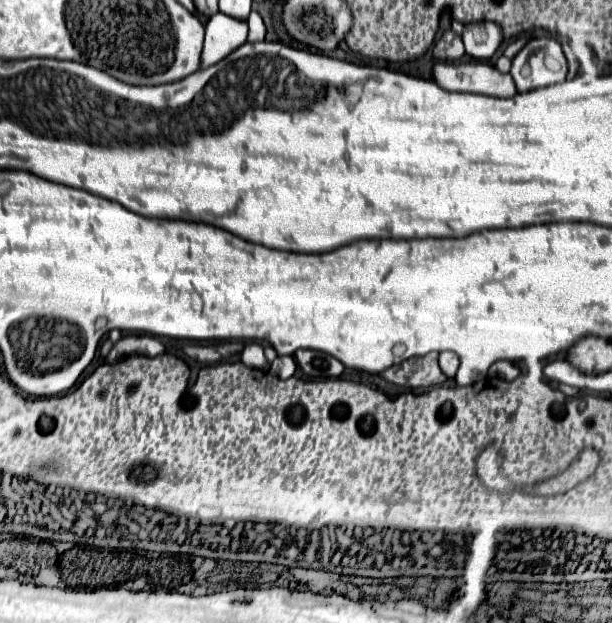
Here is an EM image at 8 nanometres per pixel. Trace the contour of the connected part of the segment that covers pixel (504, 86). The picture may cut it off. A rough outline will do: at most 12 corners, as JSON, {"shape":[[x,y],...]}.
{"shape":[[434,63],[446,91],[514,97],[512,75],[486,63]]}

